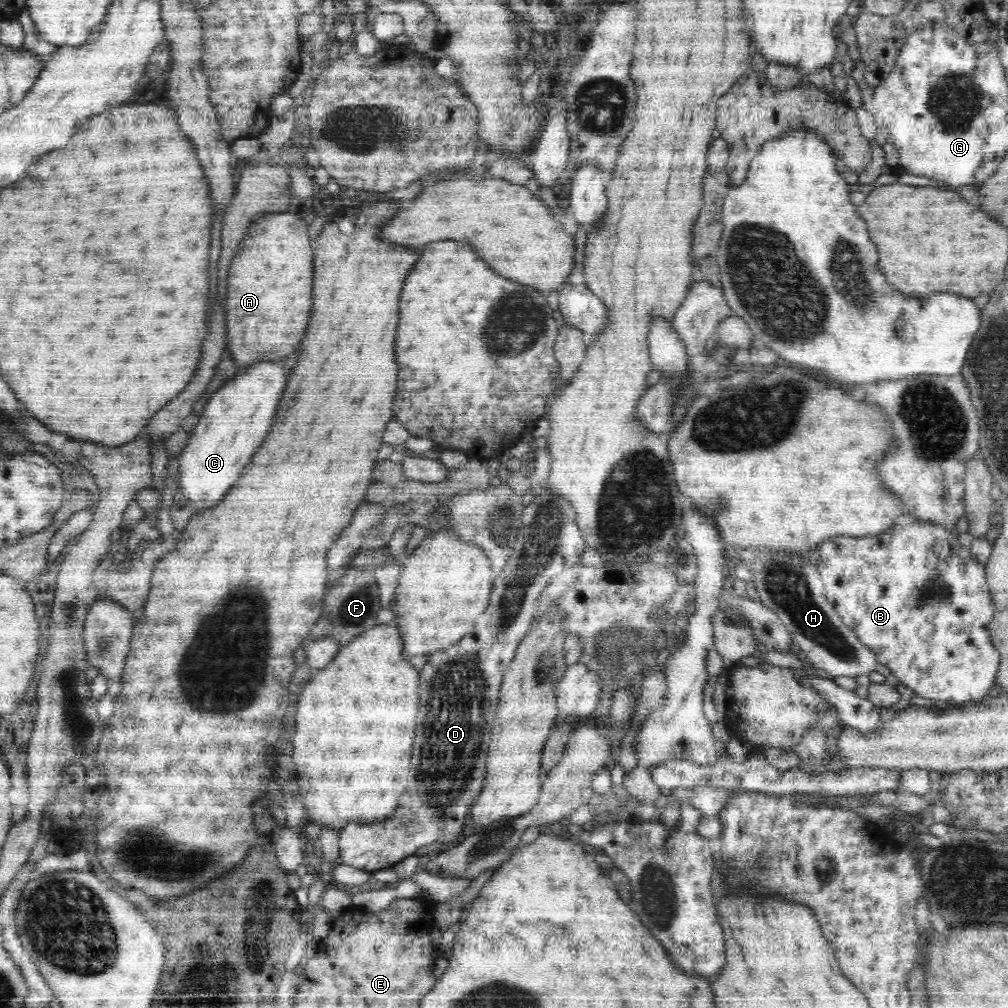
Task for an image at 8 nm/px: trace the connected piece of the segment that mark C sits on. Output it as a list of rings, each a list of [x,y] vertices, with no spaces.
[[[286,360],[256,362],[242,367],[210,397],[198,424],[190,432],[187,445],[177,458],[177,480],[183,500],[190,505],[210,508],[216,506],[220,498],[238,482],[242,468],[252,460],[252,454],[262,444],[274,422],[276,408],[288,380],[284,366]]]

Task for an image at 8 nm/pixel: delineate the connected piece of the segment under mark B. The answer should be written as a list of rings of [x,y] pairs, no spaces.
[[[914,521],[904,528],[884,531],[877,535],[861,537],[833,536],[824,539],[816,546],[820,558],[817,563],[823,585],[825,586],[825,596],[840,615],[842,622],[846,626],[853,628],[862,644],[869,648],[878,659],[880,664],[884,664],[890,669],[892,676],[896,676],[901,684],[905,684],[913,690],[917,696],[929,698],[930,700],[945,700],[954,704],[964,704],[976,699],[985,699],[989,696],[989,691],[995,688],[997,672],[999,671],[999,652],[995,649],[990,638],[988,624],[994,616],[994,604],[988,592],[986,584],[985,565],[978,563],[976,558],[960,543],[956,532],[949,531],[944,527],[930,521]]]

